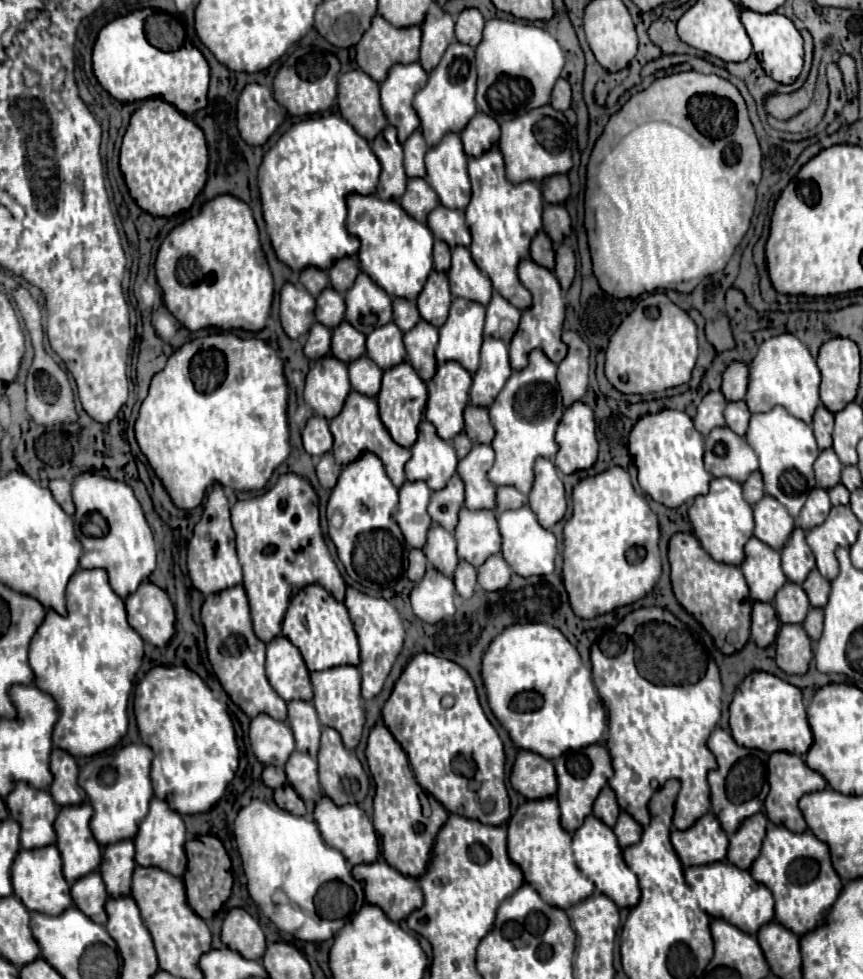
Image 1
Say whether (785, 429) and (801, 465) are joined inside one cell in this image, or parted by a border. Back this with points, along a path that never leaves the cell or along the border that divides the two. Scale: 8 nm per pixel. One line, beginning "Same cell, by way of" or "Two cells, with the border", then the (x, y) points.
Same cell, by way of (793, 447)

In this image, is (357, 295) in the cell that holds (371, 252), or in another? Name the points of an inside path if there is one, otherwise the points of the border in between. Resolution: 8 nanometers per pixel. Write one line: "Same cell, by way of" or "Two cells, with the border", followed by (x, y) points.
Two cells, with the border (361, 272), (365, 272), (380, 288), (382, 288), (384, 292), (386, 292), (388, 296), (393, 297)

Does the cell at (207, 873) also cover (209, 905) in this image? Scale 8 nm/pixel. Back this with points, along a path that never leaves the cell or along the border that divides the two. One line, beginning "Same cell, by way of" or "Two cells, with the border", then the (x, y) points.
Same cell, by way of (205, 889)

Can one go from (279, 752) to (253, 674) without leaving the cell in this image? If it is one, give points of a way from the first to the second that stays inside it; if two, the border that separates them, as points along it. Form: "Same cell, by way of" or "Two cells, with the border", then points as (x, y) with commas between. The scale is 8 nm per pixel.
Two cells, with the border (251, 719), (258, 716), (258, 714), (267, 714), (268, 716), (274, 718), (274, 720), (286, 722)

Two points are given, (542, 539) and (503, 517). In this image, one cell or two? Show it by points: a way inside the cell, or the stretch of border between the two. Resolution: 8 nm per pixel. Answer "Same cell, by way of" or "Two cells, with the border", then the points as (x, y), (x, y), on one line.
Same cell, by way of (520, 539)

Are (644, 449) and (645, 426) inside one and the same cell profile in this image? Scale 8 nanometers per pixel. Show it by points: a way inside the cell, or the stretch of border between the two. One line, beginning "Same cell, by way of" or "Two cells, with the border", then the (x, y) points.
Same cell, by way of (641, 438)

